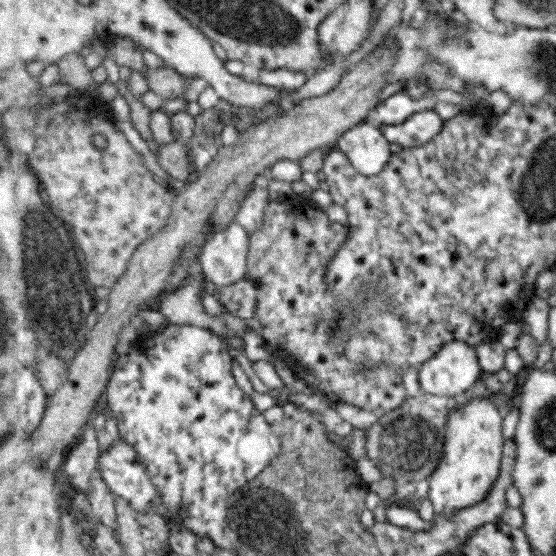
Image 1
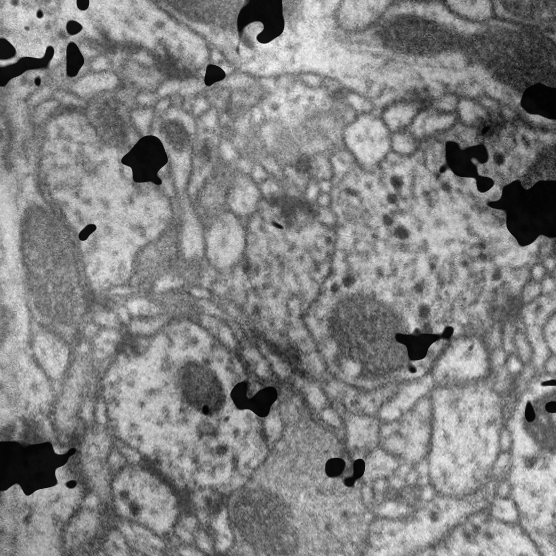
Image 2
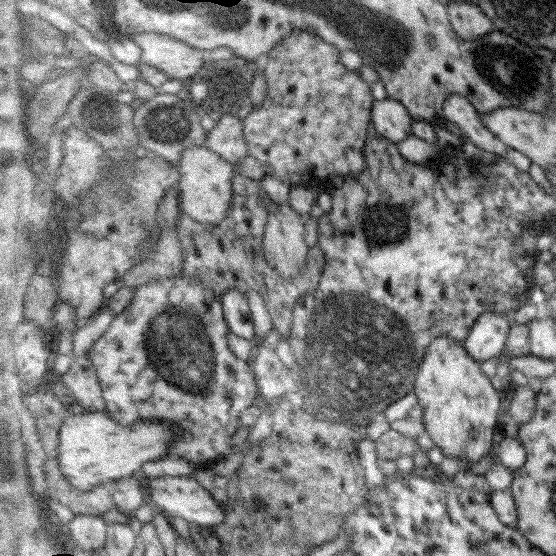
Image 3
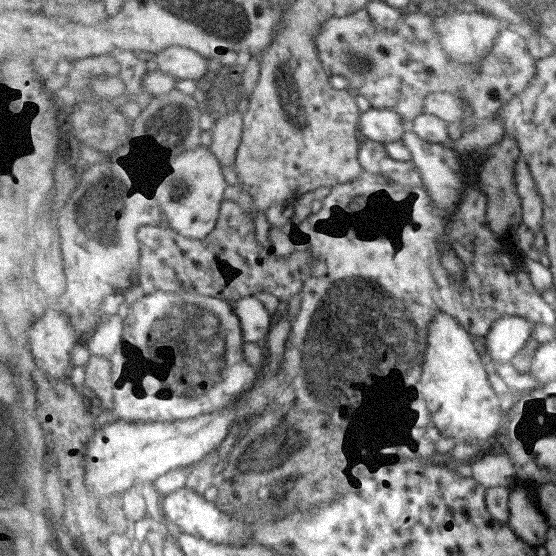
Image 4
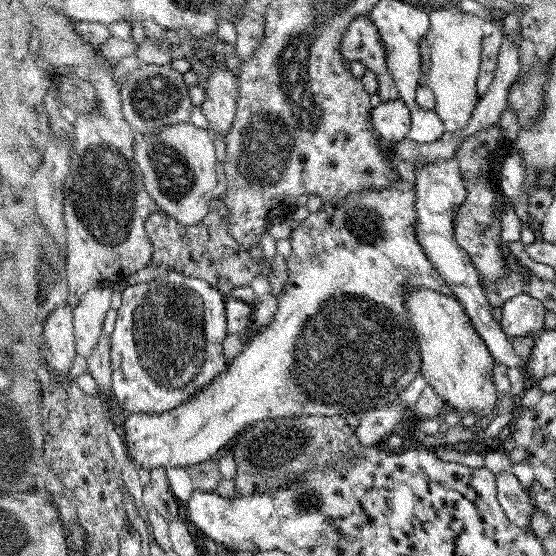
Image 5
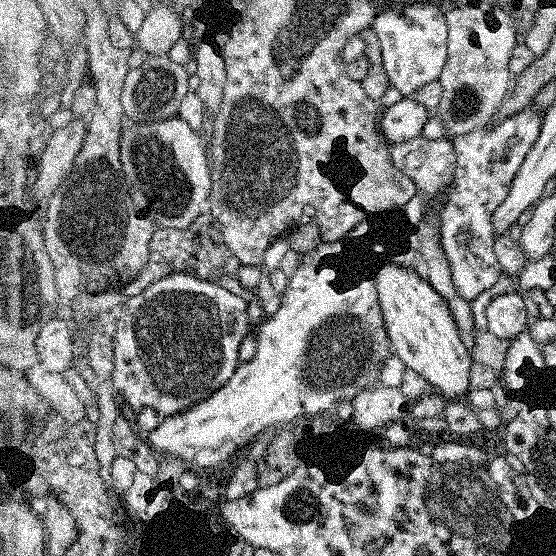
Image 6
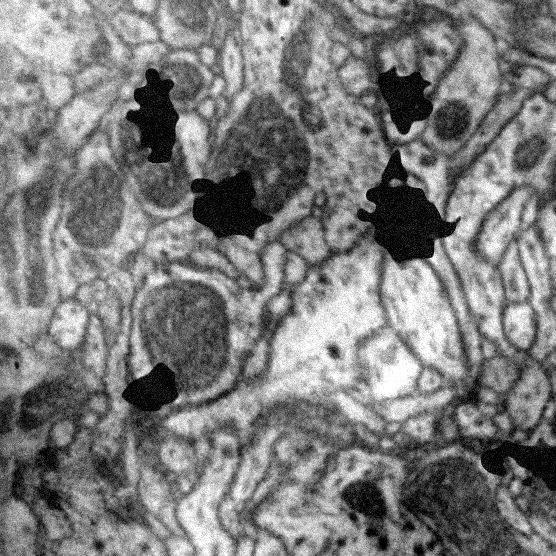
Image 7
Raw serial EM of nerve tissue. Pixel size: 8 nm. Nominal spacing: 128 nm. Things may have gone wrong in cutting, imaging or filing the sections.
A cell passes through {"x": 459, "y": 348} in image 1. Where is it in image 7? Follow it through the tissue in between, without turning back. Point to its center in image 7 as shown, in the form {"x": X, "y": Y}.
{"x": 520, "y": 323}

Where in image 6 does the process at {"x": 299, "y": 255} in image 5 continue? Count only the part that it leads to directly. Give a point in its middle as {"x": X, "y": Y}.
{"x": 328, "y": 339}

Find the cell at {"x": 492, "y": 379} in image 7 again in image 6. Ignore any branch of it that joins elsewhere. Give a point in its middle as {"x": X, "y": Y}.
{"x": 489, "y": 349}

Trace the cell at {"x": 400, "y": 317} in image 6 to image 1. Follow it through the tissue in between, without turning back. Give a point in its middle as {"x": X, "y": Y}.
{"x": 471, "y": 464}

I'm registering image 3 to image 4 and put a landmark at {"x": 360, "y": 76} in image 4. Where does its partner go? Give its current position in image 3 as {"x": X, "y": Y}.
{"x": 382, "y": 56}

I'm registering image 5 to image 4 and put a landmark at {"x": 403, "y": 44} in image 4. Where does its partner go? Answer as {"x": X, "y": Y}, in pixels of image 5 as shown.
{"x": 410, "y": 38}

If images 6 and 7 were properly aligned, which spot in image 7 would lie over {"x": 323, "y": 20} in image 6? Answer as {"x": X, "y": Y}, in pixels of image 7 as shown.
{"x": 318, "y": 27}

